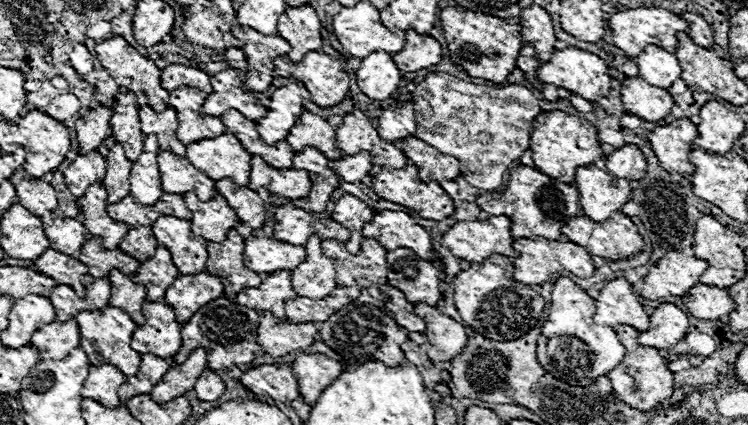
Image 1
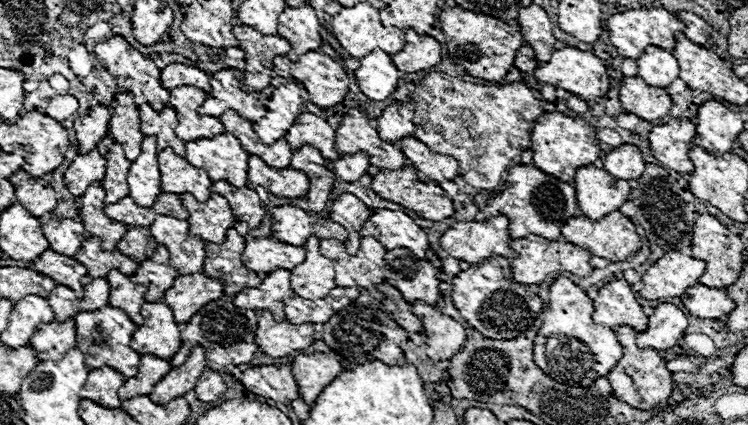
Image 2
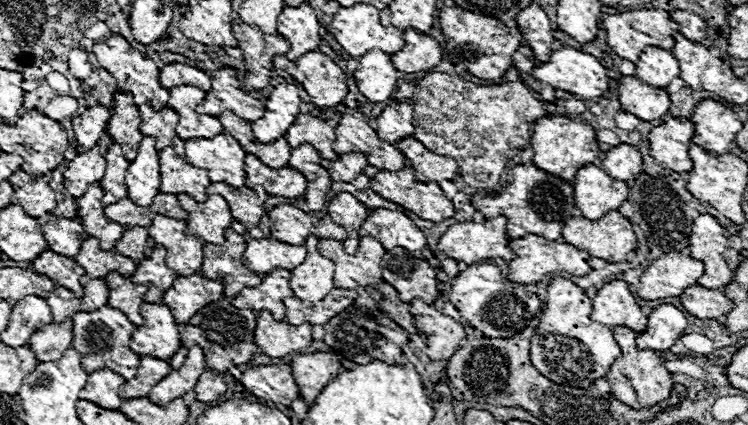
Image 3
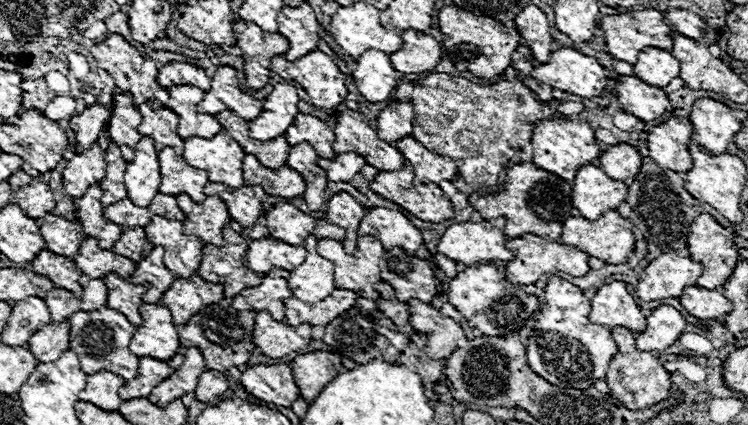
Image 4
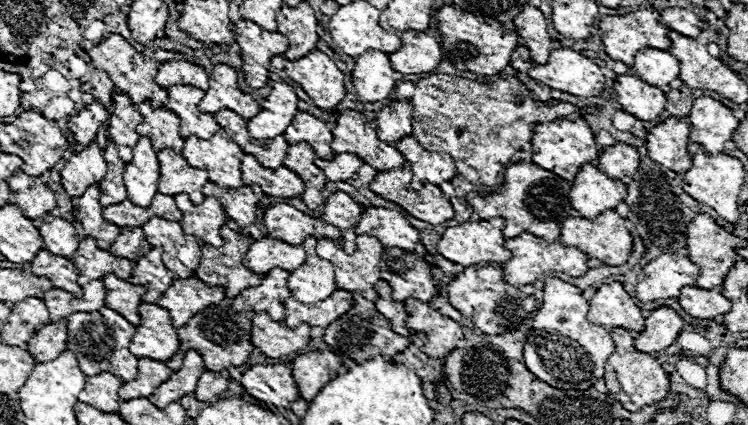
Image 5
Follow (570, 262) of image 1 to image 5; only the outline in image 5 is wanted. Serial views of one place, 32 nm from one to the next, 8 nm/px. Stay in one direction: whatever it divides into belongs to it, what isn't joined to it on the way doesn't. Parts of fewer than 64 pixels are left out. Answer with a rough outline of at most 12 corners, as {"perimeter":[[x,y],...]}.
{"perimeter":[[528,232],[504,244],[504,282],[524,286],[544,272],[582,276],[588,256]]}

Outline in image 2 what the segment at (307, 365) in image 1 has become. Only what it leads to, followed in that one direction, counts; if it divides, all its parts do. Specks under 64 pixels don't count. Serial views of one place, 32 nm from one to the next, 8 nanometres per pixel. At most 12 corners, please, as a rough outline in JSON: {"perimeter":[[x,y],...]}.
{"perimeter":[[298,354],[292,374],[306,404],[340,376],[338,360]]}

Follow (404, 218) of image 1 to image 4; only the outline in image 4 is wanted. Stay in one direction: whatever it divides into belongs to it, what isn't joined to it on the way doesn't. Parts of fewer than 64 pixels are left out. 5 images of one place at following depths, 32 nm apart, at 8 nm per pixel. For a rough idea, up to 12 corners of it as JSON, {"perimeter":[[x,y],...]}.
{"perimeter":[[370,208],[358,236],[414,256],[422,232],[402,212]]}

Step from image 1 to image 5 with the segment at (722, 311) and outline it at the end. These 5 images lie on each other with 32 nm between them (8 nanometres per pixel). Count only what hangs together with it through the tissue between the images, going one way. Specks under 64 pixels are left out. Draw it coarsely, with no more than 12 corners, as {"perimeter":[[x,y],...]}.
{"perimeter":[[684,288],[680,306],[694,318],[714,320],[732,308],[720,290]]}

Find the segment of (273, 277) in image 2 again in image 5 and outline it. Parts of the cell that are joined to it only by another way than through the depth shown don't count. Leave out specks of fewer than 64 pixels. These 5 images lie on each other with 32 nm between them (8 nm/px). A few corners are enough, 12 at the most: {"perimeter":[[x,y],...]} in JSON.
{"perimeter":[[273,268],[256,288],[243,290],[232,308],[268,312],[284,320],[288,271]]}

